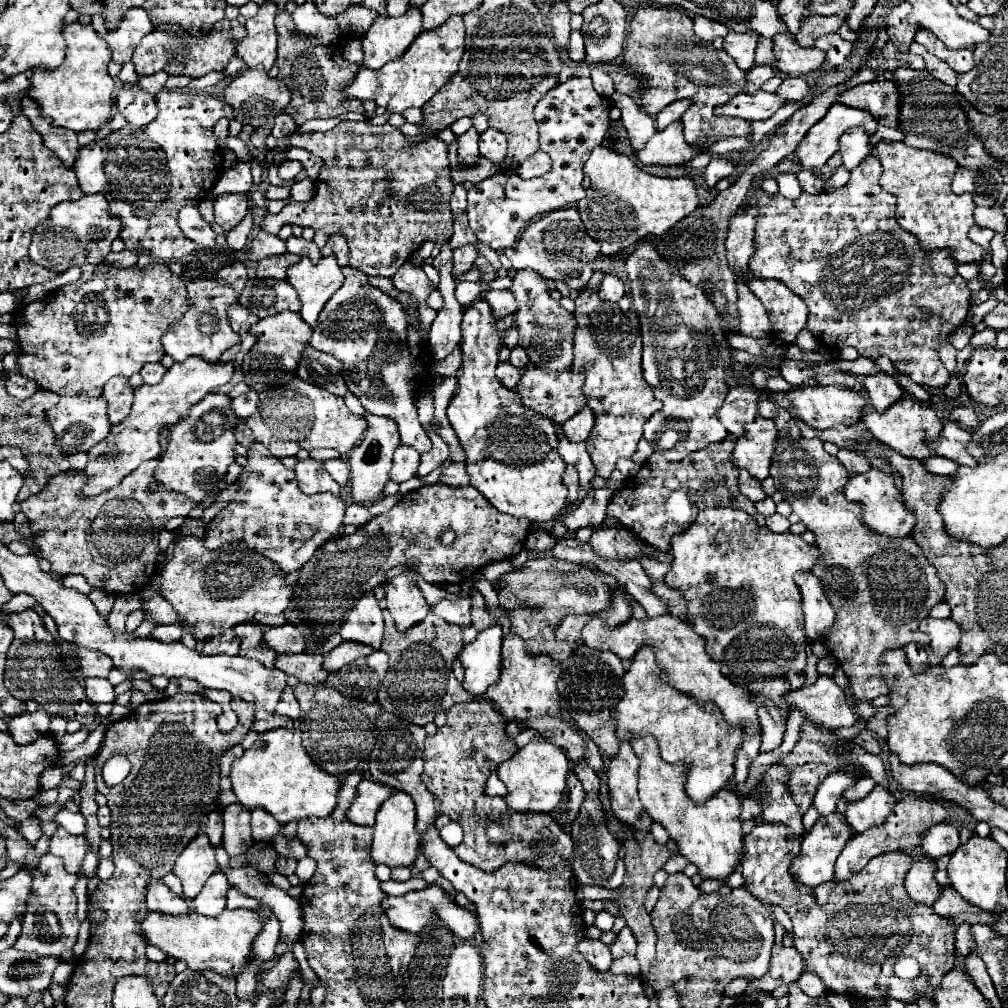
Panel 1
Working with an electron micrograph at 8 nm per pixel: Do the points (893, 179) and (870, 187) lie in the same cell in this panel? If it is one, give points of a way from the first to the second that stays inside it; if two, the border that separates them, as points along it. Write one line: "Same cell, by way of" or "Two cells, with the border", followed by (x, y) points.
Two cells, with the border (873, 152), (880, 160), (883, 169), (883, 176), (880, 179), (882, 189), (892, 194), (893, 198), (895, 198), (896, 219), (909, 232)

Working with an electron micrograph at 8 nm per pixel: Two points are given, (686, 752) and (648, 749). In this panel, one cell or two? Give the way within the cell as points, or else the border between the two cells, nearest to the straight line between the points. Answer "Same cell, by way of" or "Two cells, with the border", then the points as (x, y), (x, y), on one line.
Two cells, with the border (629, 741), (631, 736), (653, 735), (657, 739), (661, 756), (668, 763), (685, 763), (685, 766), (689, 767), (688, 780), (685, 784), (686, 792)

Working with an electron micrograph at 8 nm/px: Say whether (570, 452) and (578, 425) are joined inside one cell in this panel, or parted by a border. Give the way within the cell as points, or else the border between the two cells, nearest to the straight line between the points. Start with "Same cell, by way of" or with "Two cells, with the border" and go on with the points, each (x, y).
Two cells, with the border (562, 426), (562, 431), (564, 431), (564, 435), (566, 435), (568, 441), (574, 443), (586, 442)

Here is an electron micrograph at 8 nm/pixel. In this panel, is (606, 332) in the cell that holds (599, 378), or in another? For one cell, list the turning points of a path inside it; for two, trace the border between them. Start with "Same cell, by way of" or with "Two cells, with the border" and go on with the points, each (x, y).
Same cell, by way of (602, 356)

